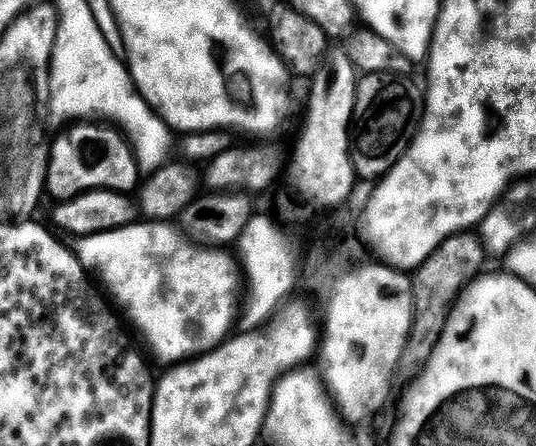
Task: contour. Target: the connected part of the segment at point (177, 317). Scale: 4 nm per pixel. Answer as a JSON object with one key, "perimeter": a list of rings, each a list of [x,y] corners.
{"perimeter":[[[173,223],[145,224],[82,236],[78,240],[81,242],[75,245],[75,252],[86,270],[101,276],[102,283],[109,288],[108,296],[121,304],[120,312],[133,320],[134,327],[145,336],[146,343],[168,363],[184,363],[216,349],[230,336],[229,328],[235,325],[239,313],[237,292],[243,289],[242,274],[237,274],[239,261],[224,248],[206,247],[201,243],[192,245]]]}

